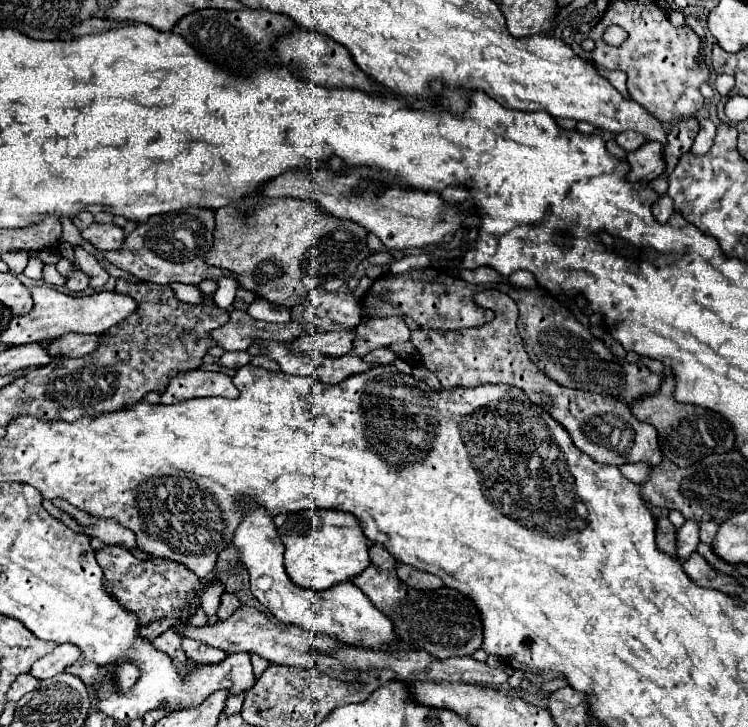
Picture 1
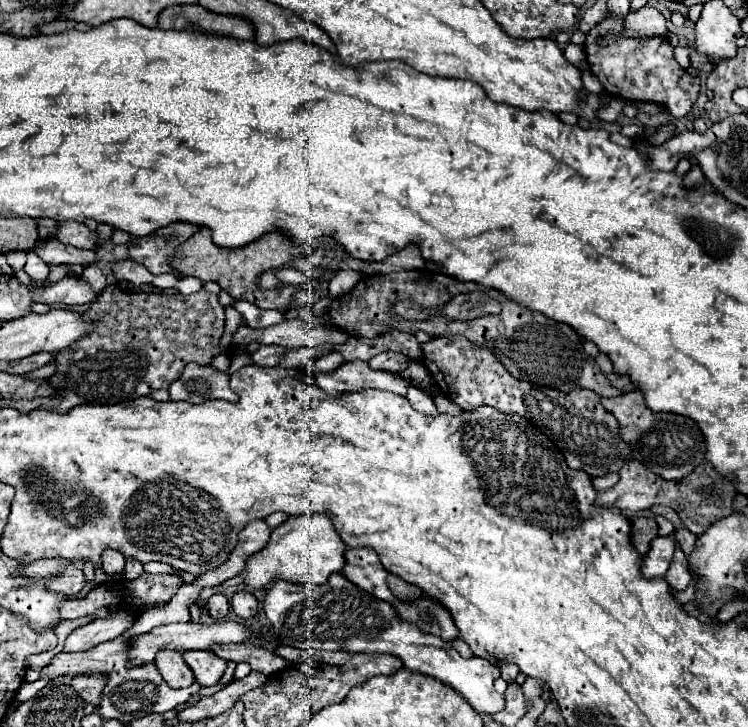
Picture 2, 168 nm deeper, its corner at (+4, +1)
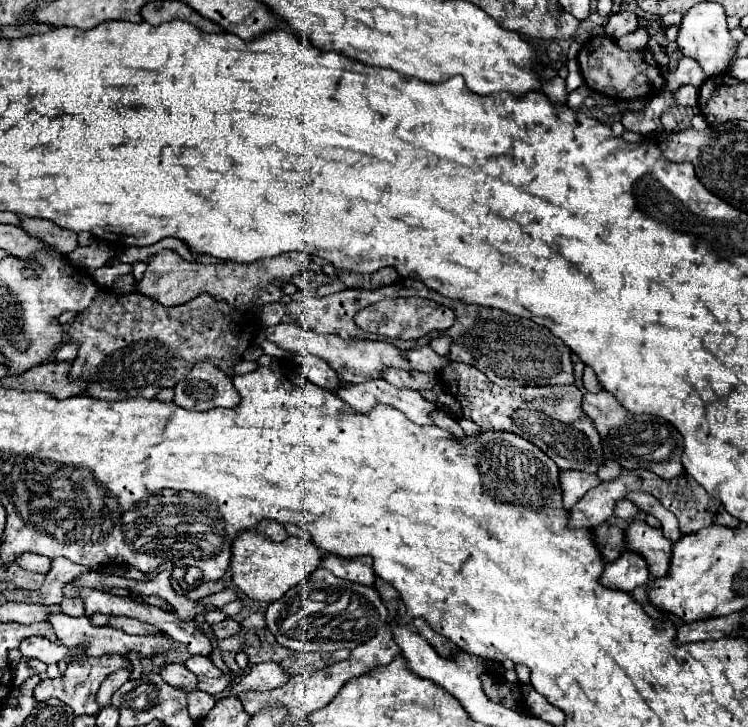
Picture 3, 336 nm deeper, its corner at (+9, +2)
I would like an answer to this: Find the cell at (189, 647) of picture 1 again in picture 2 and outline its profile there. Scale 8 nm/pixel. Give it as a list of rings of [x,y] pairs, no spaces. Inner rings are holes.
[[[186,650],[182,656],[202,686],[214,686],[226,670],[226,660],[218,658],[212,650]]]

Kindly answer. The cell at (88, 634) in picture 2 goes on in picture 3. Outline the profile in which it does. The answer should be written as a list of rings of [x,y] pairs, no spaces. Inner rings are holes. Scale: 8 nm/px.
[[[111,617],[109,627],[115,629],[123,629],[129,635],[149,635],[149,633],[161,633],[161,629],[157,629],[155,625],[137,621],[137,619],[129,619],[129,617]]]

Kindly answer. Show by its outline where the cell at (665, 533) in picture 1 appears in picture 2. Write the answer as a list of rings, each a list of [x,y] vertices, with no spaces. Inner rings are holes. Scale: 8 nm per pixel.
[[[636,518],[632,520],[632,542],[640,554],[646,554],[650,542],[658,536],[658,522],[652,518]]]

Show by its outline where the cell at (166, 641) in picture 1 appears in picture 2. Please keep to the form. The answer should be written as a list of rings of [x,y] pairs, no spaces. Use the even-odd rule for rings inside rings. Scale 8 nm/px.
[[[160,650],[154,664],[170,688],[188,688],[194,684],[194,674],[180,652]]]

